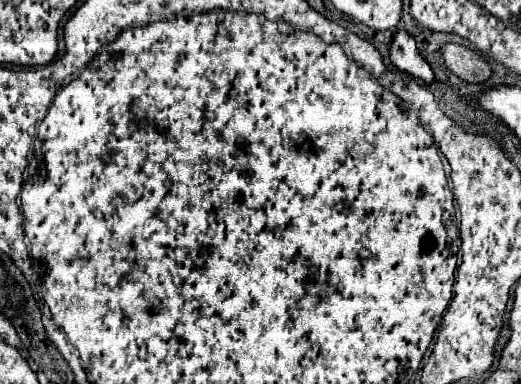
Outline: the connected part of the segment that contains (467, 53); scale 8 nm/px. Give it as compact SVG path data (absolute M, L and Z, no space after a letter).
M446 43L442 47L442 57L444 57L448 69L466 83L478 85L478 83L488 81L492 75L490 63L480 53L468 49L468 47Z

